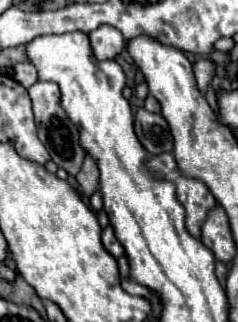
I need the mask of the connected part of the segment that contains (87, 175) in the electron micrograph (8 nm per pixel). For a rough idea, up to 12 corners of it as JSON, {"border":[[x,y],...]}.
{"border":[[86,156],[76,180],[86,196],[98,190],[98,168]]}

